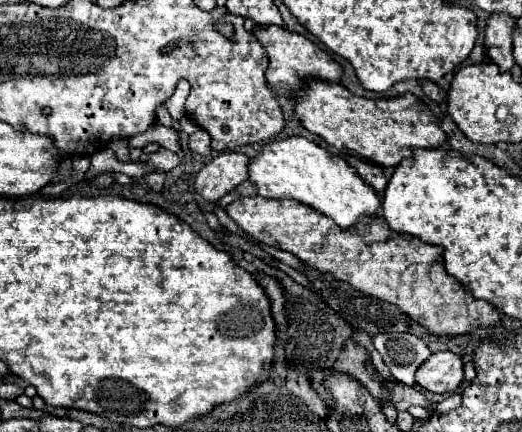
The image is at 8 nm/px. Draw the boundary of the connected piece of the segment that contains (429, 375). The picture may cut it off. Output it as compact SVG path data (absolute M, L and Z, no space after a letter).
M452 351L432 353L420 367L416 385L426 391L446 393L456 391L456 387L464 381L464 363Z

